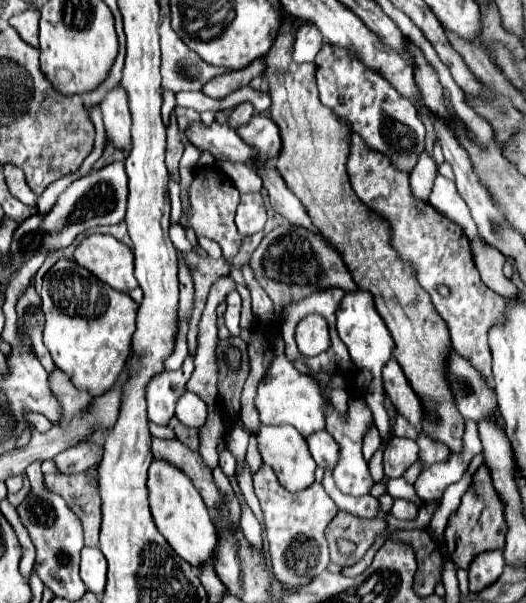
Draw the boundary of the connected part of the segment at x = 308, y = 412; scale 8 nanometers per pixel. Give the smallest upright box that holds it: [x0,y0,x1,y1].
[255,335,327,437]

